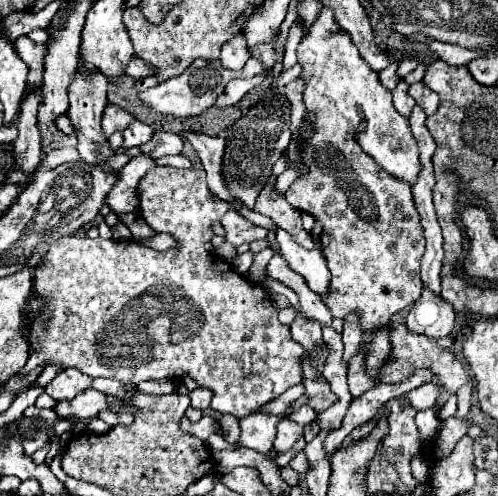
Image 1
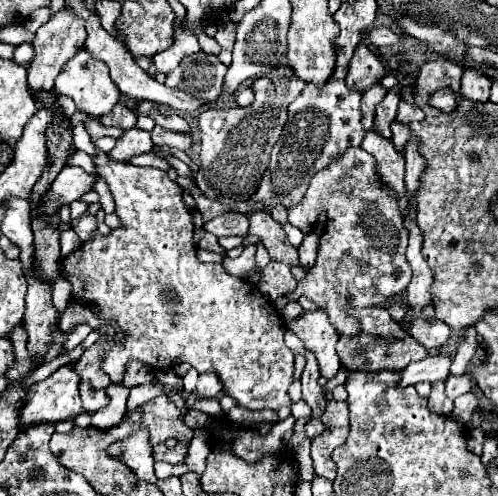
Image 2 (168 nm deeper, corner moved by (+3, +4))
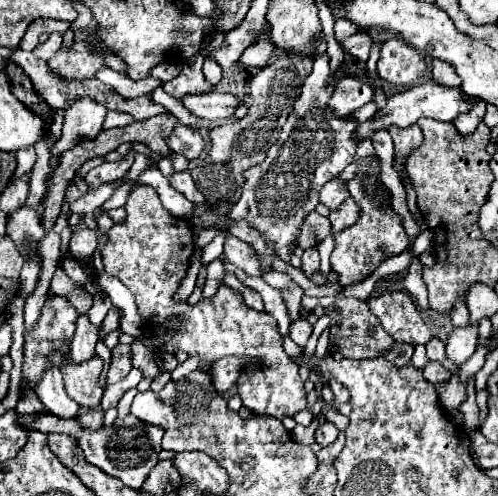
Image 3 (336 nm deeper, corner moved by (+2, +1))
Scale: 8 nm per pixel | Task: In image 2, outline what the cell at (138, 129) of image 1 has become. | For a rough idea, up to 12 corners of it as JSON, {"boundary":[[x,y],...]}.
{"boundary":[[133,126],[109,154],[125,162],[153,148],[151,132]]}

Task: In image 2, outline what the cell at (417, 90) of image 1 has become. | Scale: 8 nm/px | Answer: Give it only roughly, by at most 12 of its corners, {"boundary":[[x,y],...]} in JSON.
{"boundary":[[407,100],[399,102],[397,120],[413,122],[423,120],[425,112]]}

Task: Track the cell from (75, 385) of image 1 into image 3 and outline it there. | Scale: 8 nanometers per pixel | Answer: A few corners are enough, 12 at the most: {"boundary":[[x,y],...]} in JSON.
{"boundary":[[116,345],[108,369],[108,385],[132,369],[130,345]]}

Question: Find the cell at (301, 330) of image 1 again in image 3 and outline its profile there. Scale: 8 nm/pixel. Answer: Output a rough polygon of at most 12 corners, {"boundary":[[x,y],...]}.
{"boundary":[[326,423],[316,429],[316,443],[328,447],[336,437],[338,429],[334,423]]}

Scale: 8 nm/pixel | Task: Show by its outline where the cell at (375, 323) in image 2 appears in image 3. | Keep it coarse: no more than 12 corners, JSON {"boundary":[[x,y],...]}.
{"boundary":[[364,301],[326,307],[330,351],[410,363],[414,347],[378,325]]}

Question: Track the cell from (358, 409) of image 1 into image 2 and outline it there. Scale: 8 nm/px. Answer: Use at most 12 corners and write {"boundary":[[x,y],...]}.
{"boundary":[[429,356],[403,370],[397,388],[449,376],[449,356]]}

